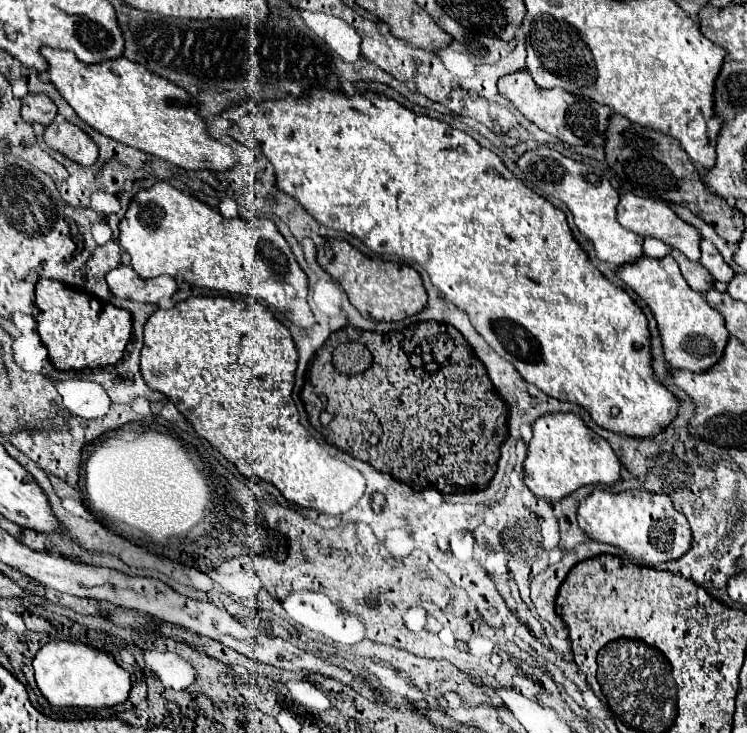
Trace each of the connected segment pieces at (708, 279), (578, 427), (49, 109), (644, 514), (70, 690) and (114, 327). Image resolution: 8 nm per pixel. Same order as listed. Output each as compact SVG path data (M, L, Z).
M673 249L671 253L675 257L675 261L679 263L681 267L681 273L685 277L685 281L689 283L689 287L693 291L699 291L699 293L705 293L709 289L713 289L713 277L711 273L707 273L707 269L703 269L703 265L699 261L687 261L687 257L683 257L683 253L679 253L677 249Z
M547 413L533 423L533 439L527 445L525 457L525 485L533 495L549 503L561 501L575 489L591 483L615 485L619 481L619 459L615 451L593 433L575 413Z
M27 93L21 101L21 115L29 123L49 125L57 115L57 105L45 93Z
M595 489L579 503L577 509L579 527L599 543L621 547L637 563L657 567L665 561L679 559L691 545L689 523L681 511L677 511L667 495L649 493L641 489L611 493Z
M49 641L37 651L33 667L41 693L55 707L113 707L123 703L131 689L129 673L111 655L79 641Z
M39 279L35 285L35 297L35 305L39 309L37 331L57 369L81 371L121 361L131 339L131 313L127 309L119 309L113 303L55 279Z

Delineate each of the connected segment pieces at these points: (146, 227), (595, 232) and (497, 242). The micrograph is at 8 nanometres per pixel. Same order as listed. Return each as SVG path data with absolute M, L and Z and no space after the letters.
M159 181L131 199L119 231L119 245L131 255L131 265L143 279L171 275L207 289L253 295L285 313L295 325L305 329L313 325L307 303L307 275L269 219L227 219L199 199Z
M547 145L531 149L525 155L521 155L517 165L523 171L529 185L533 185L535 189L539 189L545 195L553 195L553 197L561 199L563 203L567 203L567 207L573 213L575 225L579 227L579 231L583 235L587 235L591 239L591 243L595 245L597 257L601 261L607 261L607 263L619 267L619 265L637 261L637 257L643 257L643 237L633 231L623 229L617 221L619 193L609 183L605 173L597 171L591 165L569 159Z
M309 91L303 97L285 97L275 103L239 103L227 111L227 117L235 121L231 127L231 137L235 141L257 141L263 149L263 153L271 159L275 167L275 177L277 177L277 187L283 189L283 193L295 197L319 223L331 229L345 231L349 235L359 237L371 251L375 253L389 253L397 257L407 257L417 261L431 277L431 283L449 299L453 301L461 311L467 313L471 325L481 333L481 337L507 361L515 365L515 369L537 389L543 393L571 401L581 405L591 419L613 433L627 435L627 437L653 437L655 433L661 433L671 425L671 421L677 415L679 401L677 397L667 391L665 385L661 385L653 373L653 355L651 355L651 333L647 325L645 313L635 305L635 301L629 297L627 291L621 287L613 285L603 277L603 273L589 261L587 253L581 249L581 245L575 241L567 217L561 209L551 205L545 197L539 197L535 191L531 191L527 185L523 185L521 179L517 179L505 165L503 161L489 149L481 147L471 135L441 123L437 119L417 115L403 105L399 105L393 99L387 99L377 93L363 93L363 95L341 95L341 93L327 93L327 91Z

